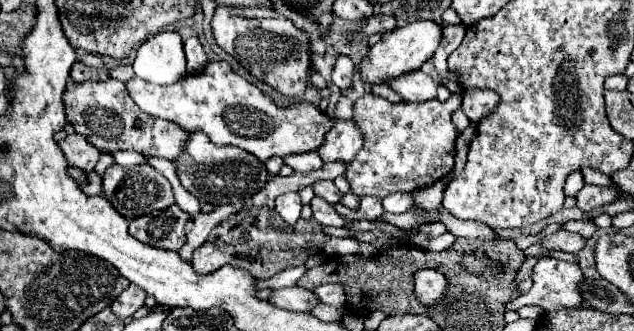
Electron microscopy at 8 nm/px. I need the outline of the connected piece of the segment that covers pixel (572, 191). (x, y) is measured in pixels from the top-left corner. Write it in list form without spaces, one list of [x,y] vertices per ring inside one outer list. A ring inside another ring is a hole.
[[[572,172],[568,178],[566,178],[566,186],[564,186],[564,194],[566,196],[576,196],[584,186],[584,180],[582,180],[582,172]]]

